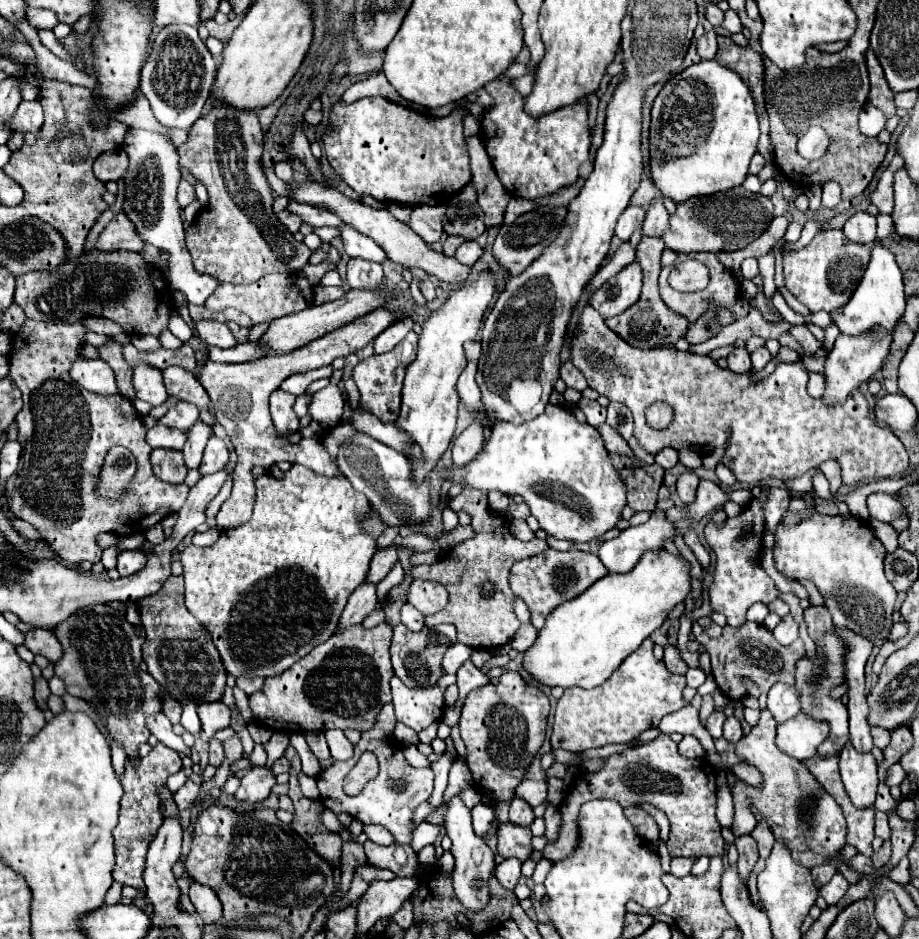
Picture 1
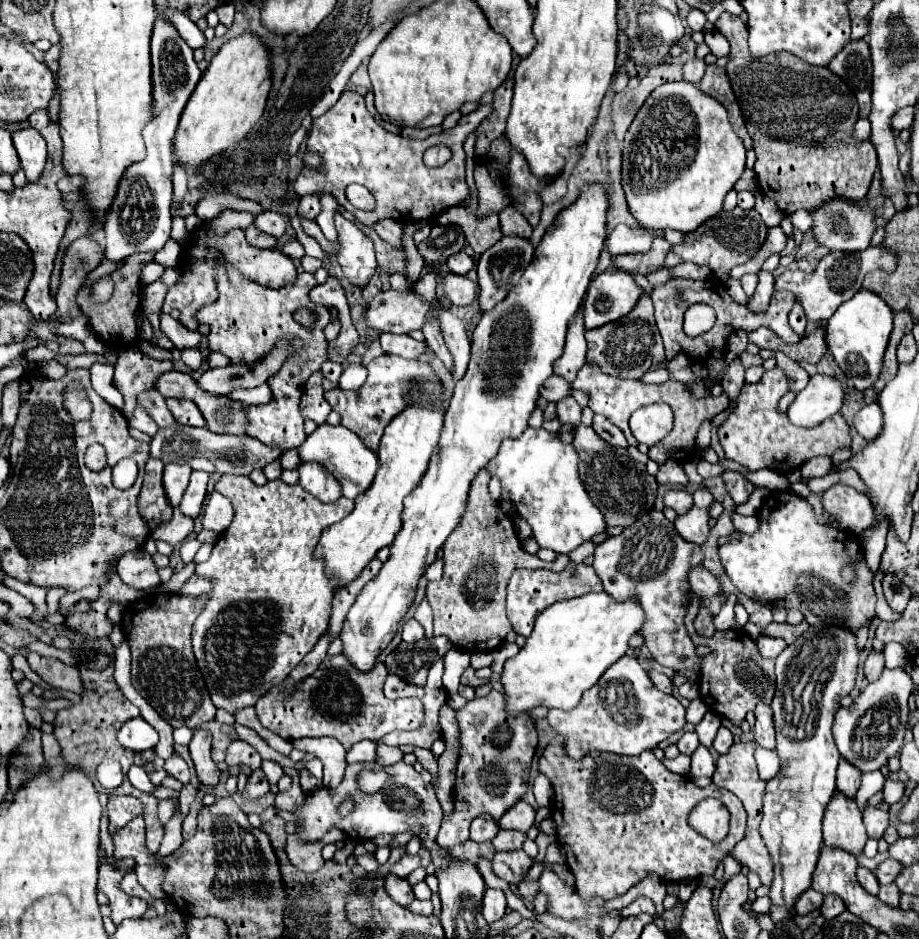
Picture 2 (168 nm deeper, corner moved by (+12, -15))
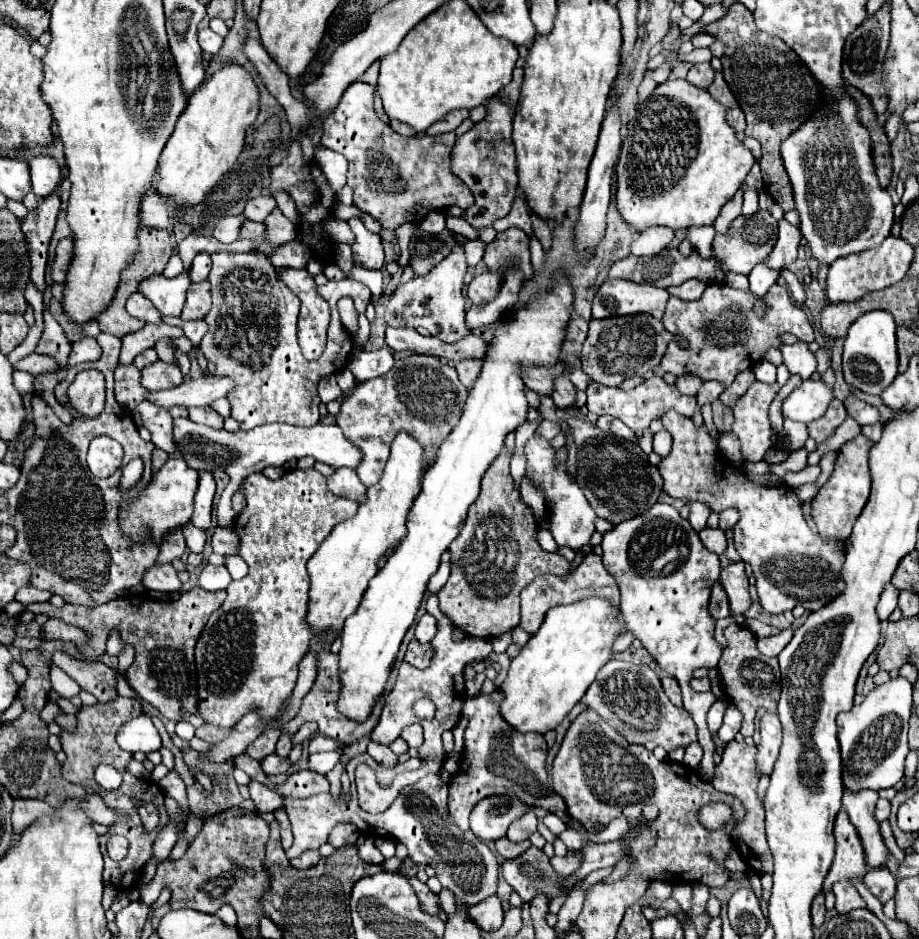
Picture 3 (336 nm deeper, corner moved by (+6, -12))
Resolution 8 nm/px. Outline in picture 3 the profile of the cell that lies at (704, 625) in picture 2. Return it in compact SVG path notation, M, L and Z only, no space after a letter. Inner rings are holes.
M718 582L712 586L708 610L710 610L710 616L714 616L714 620L720 620L720 618L728 618L730 616L730 608L726 604L726 594L722 592L722 586Z

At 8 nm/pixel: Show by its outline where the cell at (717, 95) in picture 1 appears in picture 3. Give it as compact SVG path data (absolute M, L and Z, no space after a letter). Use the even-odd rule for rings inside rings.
M666 80L656 86L654 94L636 108L634 118L628 122L628 134L622 142L618 160L618 210L622 218L636 230L650 226L692 228L714 224L722 206L742 186L746 174L754 164L752 152L736 138L734 128L726 122L726 108L712 100L708 90L690 84L688 80Z

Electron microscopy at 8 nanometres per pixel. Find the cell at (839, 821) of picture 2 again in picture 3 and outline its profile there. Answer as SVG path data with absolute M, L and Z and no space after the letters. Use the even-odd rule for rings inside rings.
M840 810L834 824L836 838L836 856L828 876L824 880L824 890L830 890L838 880L854 880L866 874L866 854L856 826L850 822L848 812Z

